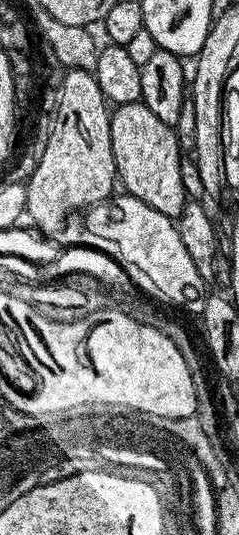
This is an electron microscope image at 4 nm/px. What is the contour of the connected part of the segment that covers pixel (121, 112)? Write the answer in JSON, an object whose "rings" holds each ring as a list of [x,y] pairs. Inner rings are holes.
{"rings":[[[142,101],[115,106],[111,115],[111,143],[115,172],[122,189],[157,208],[166,218],[178,220],[189,201],[181,184],[181,151],[172,123],[163,122]]]}

